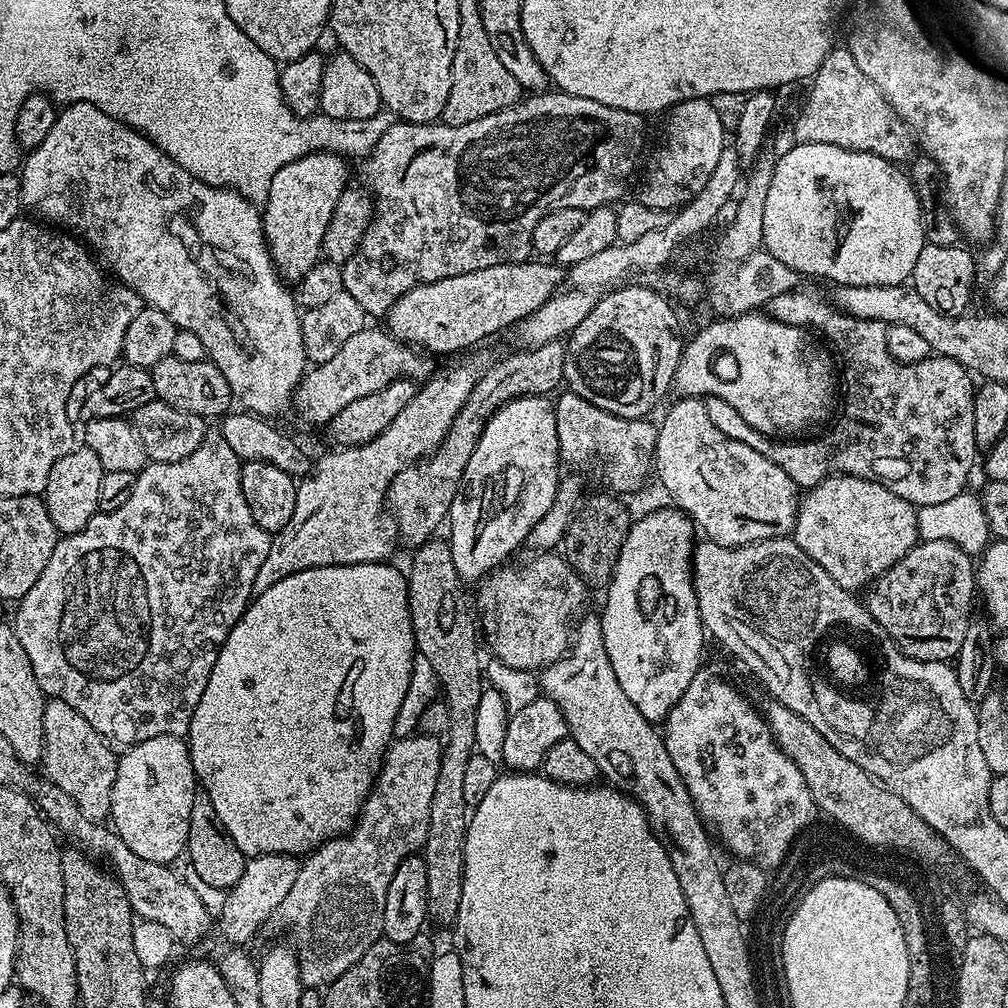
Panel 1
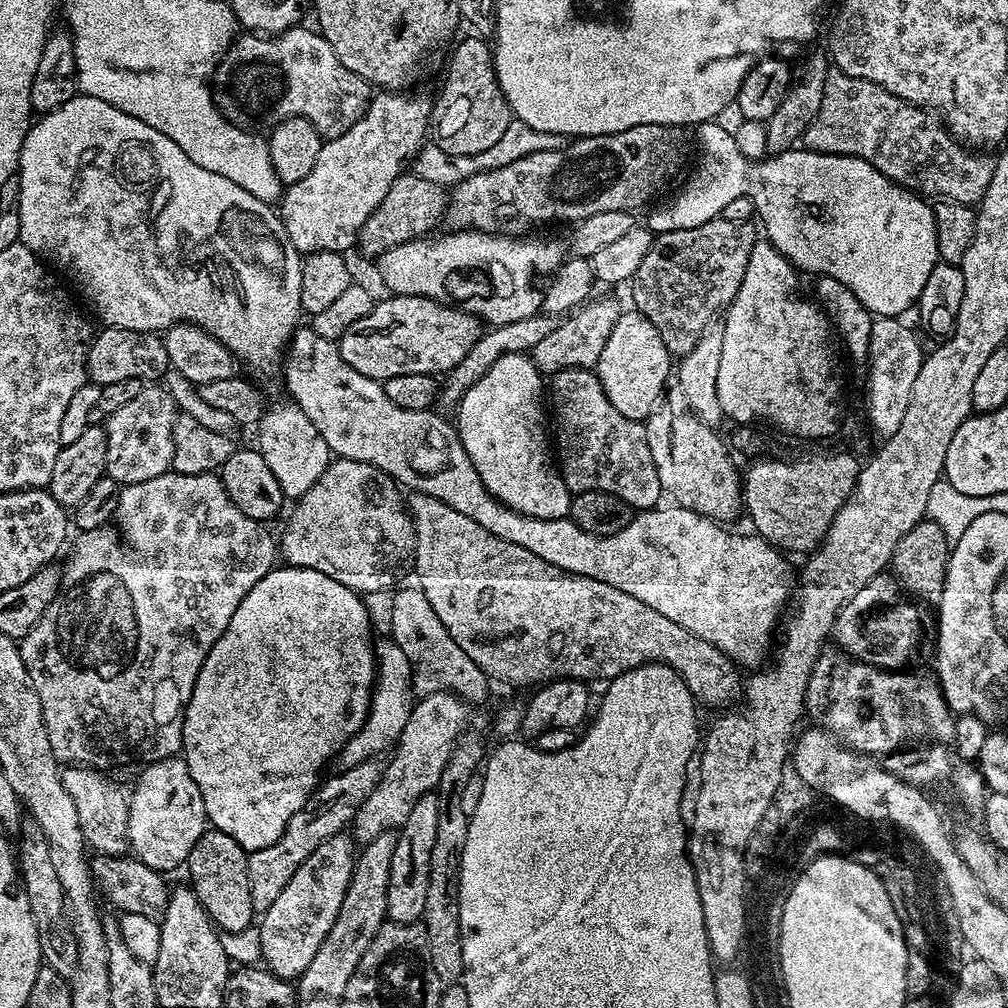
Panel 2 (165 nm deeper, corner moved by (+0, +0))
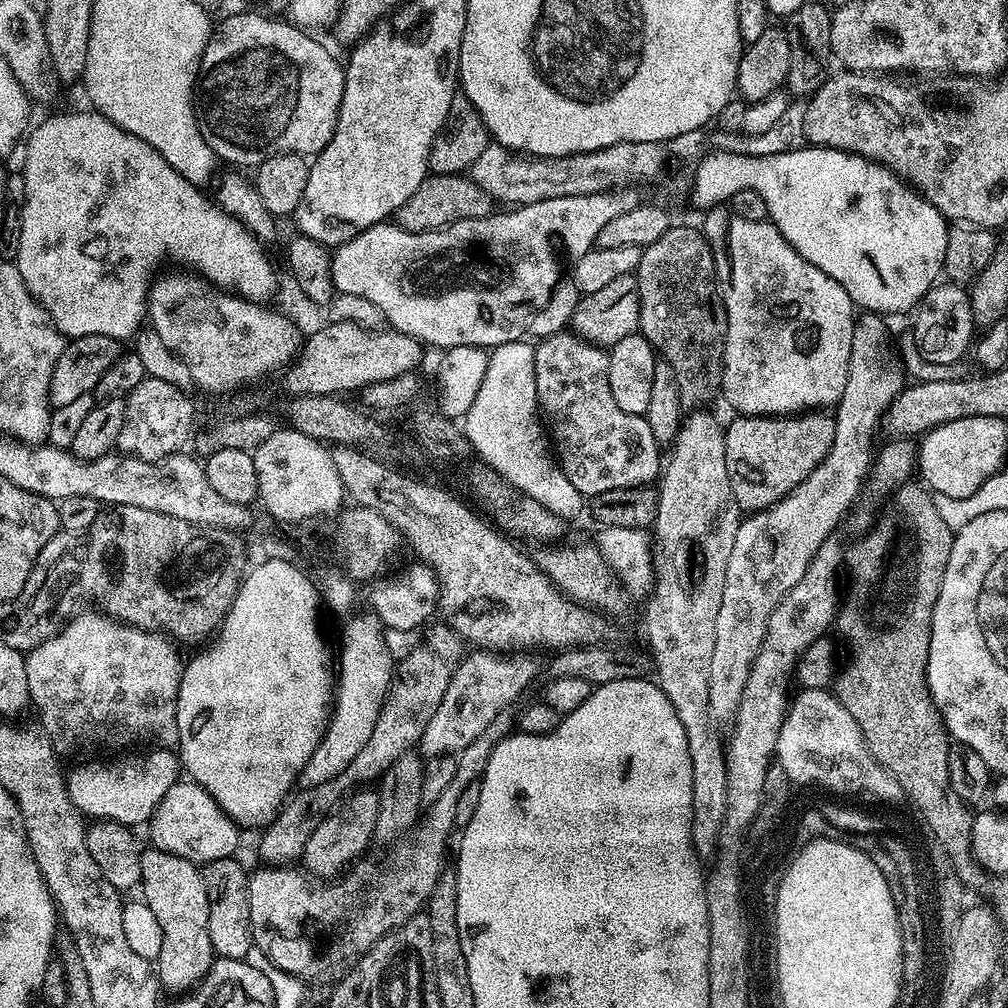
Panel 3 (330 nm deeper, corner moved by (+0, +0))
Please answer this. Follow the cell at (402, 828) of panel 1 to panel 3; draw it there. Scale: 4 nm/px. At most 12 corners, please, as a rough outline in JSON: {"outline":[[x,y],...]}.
{"outline":[[472,650],[419,747],[459,754],[527,690],[524,650]]}

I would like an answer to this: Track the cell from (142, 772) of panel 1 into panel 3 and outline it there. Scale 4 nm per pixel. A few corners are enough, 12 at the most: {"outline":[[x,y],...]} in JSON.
{"outline":[[188,778],[150,821],[151,843],[197,866],[235,857],[241,829]]}

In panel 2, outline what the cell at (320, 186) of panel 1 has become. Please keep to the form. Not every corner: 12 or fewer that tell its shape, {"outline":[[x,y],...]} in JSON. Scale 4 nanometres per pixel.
{"outline":[[380,90],[283,189],[297,252],[347,253],[425,143],[430,100]]}

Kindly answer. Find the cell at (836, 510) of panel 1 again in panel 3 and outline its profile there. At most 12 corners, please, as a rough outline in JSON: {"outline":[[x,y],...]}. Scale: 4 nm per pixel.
{"outline":[[824,410],[724,428],[738,498],[790,494],[826,458]]}

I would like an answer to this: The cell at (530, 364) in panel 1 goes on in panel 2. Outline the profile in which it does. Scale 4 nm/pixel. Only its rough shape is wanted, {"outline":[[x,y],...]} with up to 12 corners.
{"outline":[[589,299],[532,348],[541,373],[595,369],[622,311]]}

